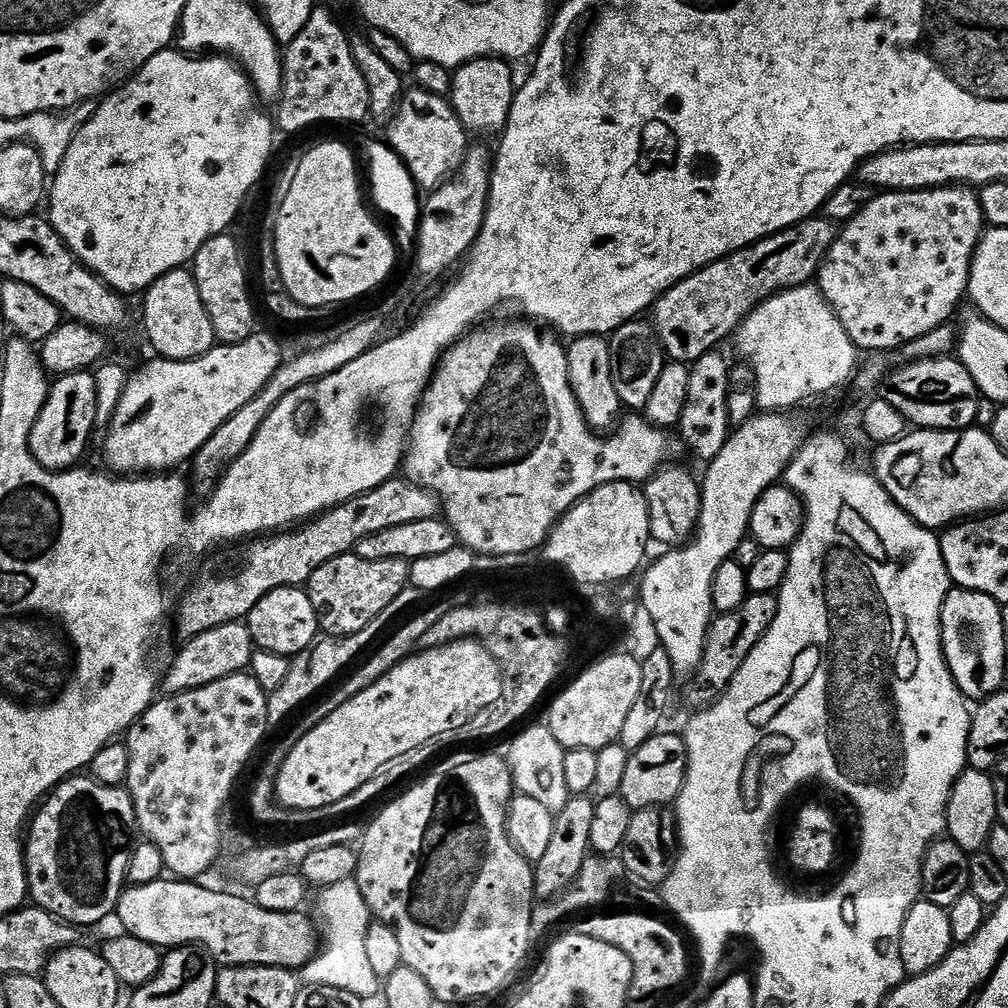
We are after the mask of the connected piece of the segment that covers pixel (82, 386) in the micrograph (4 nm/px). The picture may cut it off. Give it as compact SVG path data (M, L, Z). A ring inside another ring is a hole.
M91 371L71 372L69 376L61 376L49 387L46 406L42 406L42 414L34 422L34 430L30 434L28 449L38 458L42 466L51 472L71 470L81 463L84 451L92 440L92 431L98 425L98 394L96 393L96 377Z

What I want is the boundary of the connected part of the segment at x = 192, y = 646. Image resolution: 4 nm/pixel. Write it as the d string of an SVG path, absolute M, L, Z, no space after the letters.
M237 622L214 626L214 630L206 630L183 645L184 649L176 656L176 661L168 668L169 693L189 692L202 686L210 686L210 682L218 682L227 676L245 671L252 663L254 645L247 623Z

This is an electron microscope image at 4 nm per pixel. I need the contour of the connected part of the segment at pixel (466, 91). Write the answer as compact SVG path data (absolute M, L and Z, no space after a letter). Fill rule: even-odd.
M485 58L472 60L469 64L455 69L450 103L469 133L500 134L507 128L512 113L512 97L517 89L517 85L512 84L512 68L513 65L503 58Z

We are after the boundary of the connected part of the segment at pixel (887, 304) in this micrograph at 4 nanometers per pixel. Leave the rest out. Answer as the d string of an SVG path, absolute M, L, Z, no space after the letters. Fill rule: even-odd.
M949 186L947 188L927 188L925 192L894 192L884 190L881 196L876 196L848 225L839 229L834 246L828 251L828 256L818 273L818 287L824 295L824 301L834 310L838 322L842 322L844 335L852 339L857 349L868 352L884 352L887 348L903 349L904 345L930 333L943 329L944 323L956 312L960 299L965 299L968 291L968 279L972 269L972 257L980 238L986 231L986 221L982 214L979 195L968 186Z

